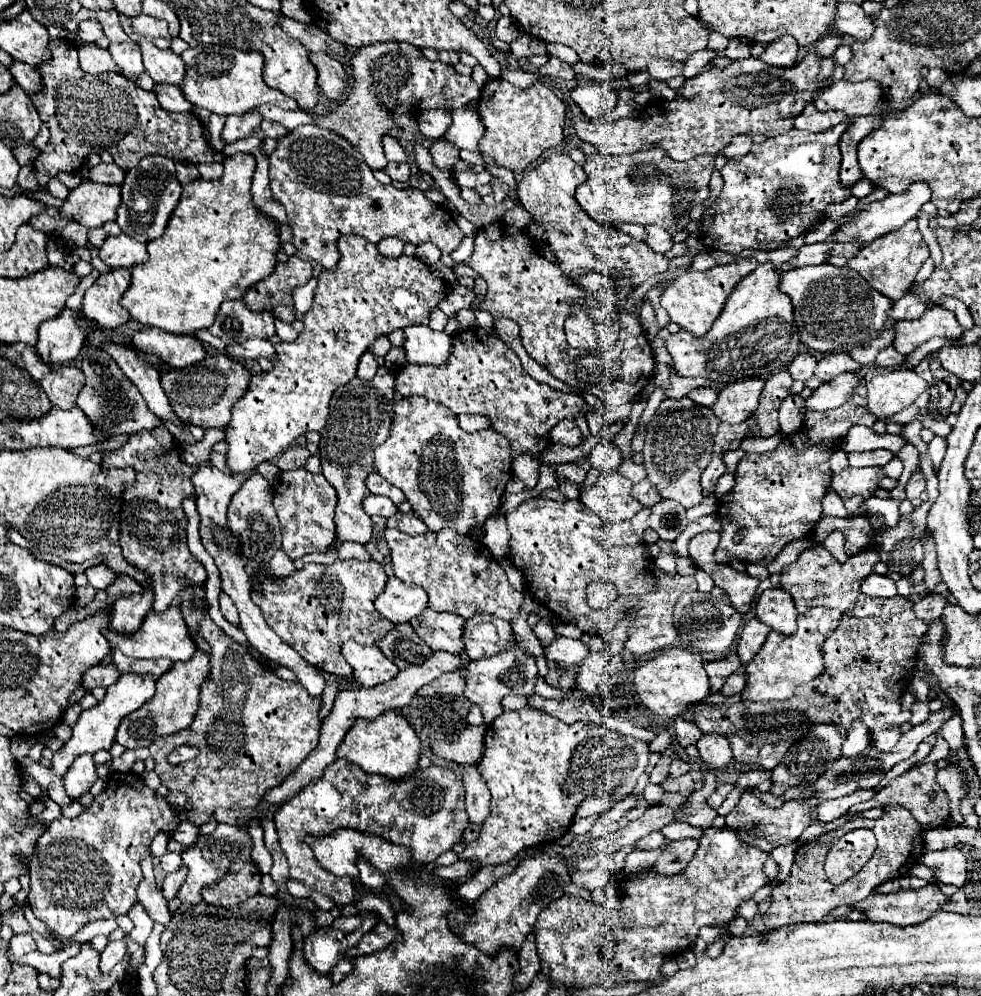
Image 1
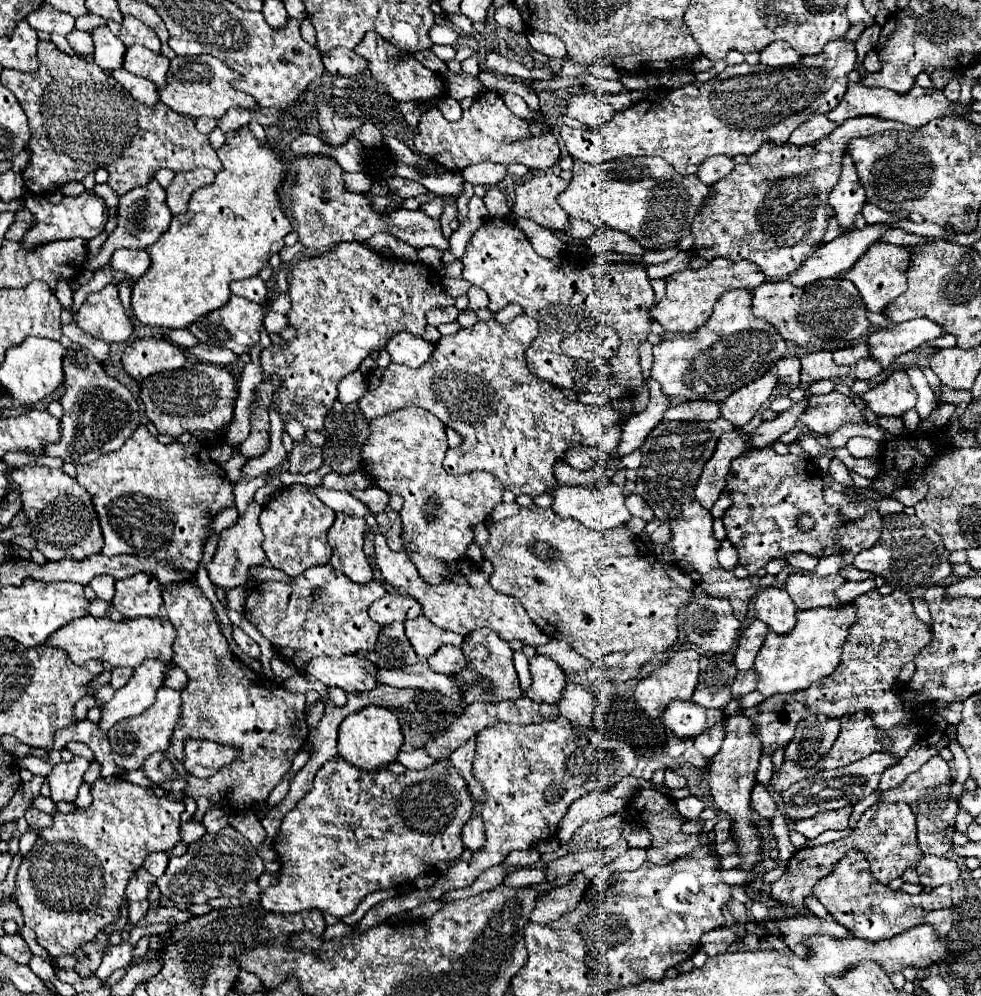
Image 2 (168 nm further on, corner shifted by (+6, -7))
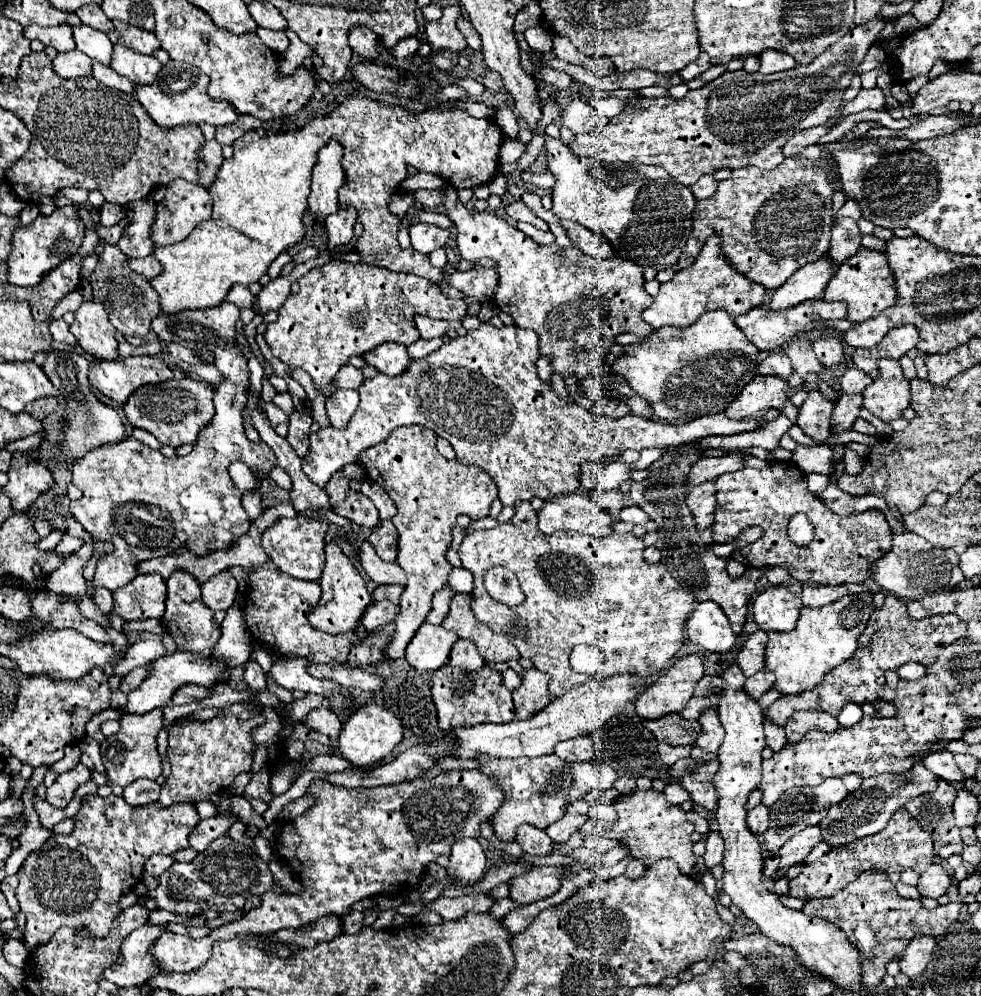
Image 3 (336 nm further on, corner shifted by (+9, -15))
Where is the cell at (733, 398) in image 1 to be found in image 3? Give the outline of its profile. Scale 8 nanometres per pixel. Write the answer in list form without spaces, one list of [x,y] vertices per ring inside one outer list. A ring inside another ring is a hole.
[[[755,376],[741,394],[727,406],[725,414],[733,420],[745,420],[761,416],[769,408],[783,412],[783,404],[789,400],[789,384],[779,376]]]

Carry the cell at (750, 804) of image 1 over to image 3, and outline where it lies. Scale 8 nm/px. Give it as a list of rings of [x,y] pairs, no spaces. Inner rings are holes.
[[[711,830],[707,834],[707,840],[705,840],[705,866],[707,868],[713,868],[717,864],[721,864],[721,858],[723,858],[723,840],[721,840],[721,834],[717,830]]]

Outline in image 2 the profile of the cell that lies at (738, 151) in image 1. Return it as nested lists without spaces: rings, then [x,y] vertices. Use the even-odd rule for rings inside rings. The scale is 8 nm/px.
[[[718,154],[718,156],[712,156],[708,158],[700,168],[698,168],[698,178],[704,182],[704,184],[714,184],[718,180],[722,180],[726,174],[730,174],[734,170],[736,162],[732,156],[724,156],[724,154]]]

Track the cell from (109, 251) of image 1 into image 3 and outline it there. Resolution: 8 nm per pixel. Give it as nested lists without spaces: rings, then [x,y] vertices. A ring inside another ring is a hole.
[[[151,254],[147,258],[137,258],[137,260],[129,260],[131,268],[137,272],[137,274],[143,274],[145,278],[155,278],[163,272],[163,266],[157,262],[157,258]]]

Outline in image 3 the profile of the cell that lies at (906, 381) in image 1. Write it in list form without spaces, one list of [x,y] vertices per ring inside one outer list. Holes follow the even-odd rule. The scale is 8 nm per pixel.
[[[881,358],[877,370],[879,376],[863,392],[863,406],[879,420],[891,422],[901,418],[903,410],[909,406],[909,380],[893,358]]]

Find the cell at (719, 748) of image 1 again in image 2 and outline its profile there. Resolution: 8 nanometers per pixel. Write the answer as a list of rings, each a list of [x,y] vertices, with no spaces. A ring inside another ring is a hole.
[[[720,726],[720,728],[708,728],[708,732],[702,732],[700,736],[694,738],[696,750],[704,758],[708,758],[708,760],[712,760],[718,754],[722,742],[724,742],[724,726]]]

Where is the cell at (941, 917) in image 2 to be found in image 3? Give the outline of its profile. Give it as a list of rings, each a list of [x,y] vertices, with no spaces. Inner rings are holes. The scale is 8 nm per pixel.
[[[915,936],[905,948],[905,954],[901,956],[901,972],[909,978],[921,974],[929,962],[935,944],[937,942],[933,936]]]

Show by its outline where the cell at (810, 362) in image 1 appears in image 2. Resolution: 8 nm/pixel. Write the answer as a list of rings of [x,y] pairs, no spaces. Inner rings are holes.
[[[786,356],[776,362],[776,376],[782,384],[790,388],[800,386],[800,360],[796,356]]]

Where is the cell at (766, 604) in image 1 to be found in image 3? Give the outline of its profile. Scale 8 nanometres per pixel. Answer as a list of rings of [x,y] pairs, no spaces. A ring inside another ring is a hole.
[[[787,582],[787,584],[769,586],[761,594],[757,594],[757,598],[753,602],[755,622],[765,632],[793,630],[801,608],[803,608],[801,582]]]

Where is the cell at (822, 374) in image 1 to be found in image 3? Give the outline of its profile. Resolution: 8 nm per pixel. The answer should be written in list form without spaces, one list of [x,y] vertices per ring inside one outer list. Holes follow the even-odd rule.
[[[795,338],[793,342],[789,342],[789,346],[785,348],[785,354],[791,358],[791,364],[793,364],[793,374],[787,380],[789,386],[799,386],[807,374],[825,372],[825,366],[821,366],[821,362],[817,360],[813,346],[807,338]]]

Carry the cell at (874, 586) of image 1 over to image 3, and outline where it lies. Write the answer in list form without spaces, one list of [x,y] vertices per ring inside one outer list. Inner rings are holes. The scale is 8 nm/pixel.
[[[803,584],[803,604],[809,606],[825,606],[831,604],[833,600],[841,598],[847,594],[847,586],[831,586],[831,584]]]

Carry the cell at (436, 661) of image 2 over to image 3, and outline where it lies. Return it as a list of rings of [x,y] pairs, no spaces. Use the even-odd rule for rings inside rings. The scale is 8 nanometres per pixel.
[[[459,638],[453,646],[453,652],[451,652],[451,658],[447,664],[453,664],[453,666],[465,668],[465,670],[477,670],[483,666],[483,658],[481,658],[477,646],[473,644],[473,640]]]

